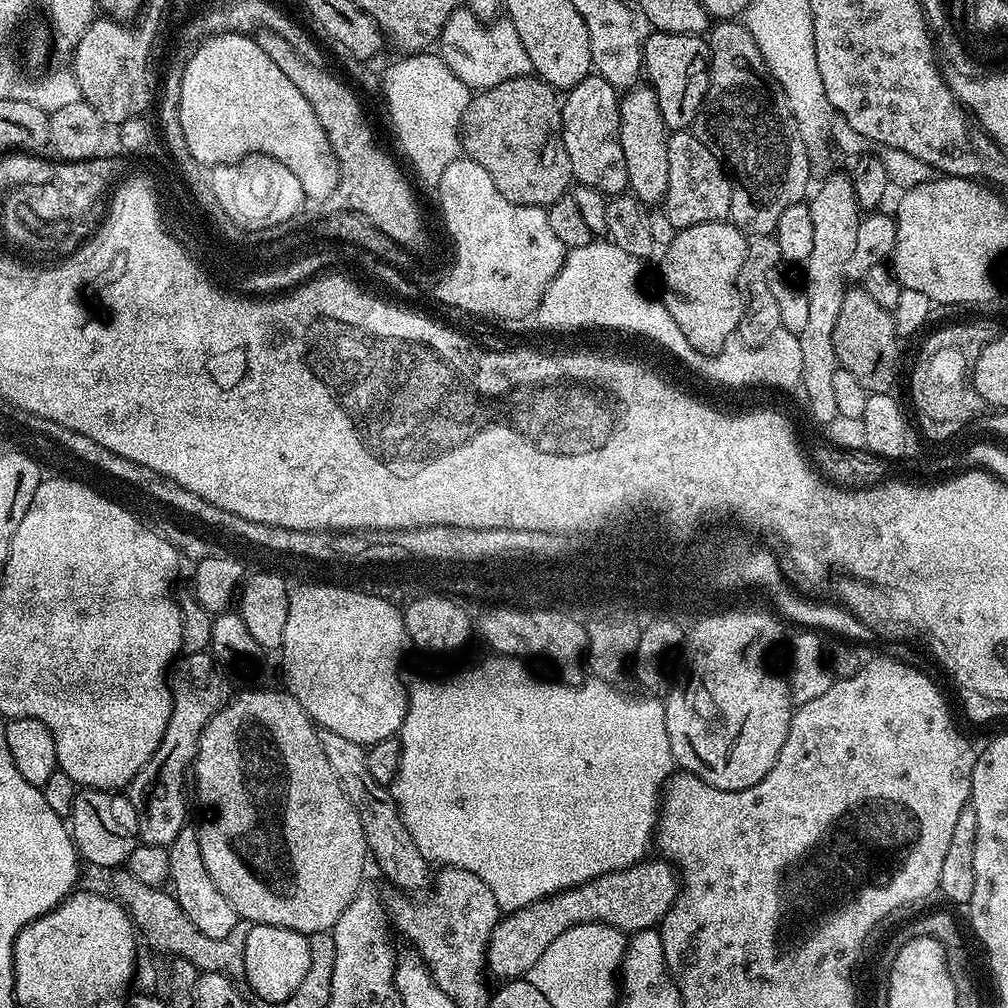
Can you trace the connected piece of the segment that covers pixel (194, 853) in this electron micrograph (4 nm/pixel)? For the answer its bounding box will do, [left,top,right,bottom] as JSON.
[167,826,238,938]

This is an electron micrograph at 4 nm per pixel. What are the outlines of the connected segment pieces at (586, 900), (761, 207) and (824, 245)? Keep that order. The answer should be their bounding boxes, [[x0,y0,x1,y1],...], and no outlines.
[[487,858,681,982],[694,19,813,237],[800,172,862,424]]

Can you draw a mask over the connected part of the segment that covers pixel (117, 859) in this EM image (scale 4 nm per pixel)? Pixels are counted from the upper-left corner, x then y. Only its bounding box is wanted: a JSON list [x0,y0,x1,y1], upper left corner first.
[70,788,140,870]

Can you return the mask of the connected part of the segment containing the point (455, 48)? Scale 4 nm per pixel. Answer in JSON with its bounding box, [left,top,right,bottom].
[438,6,532,90]

